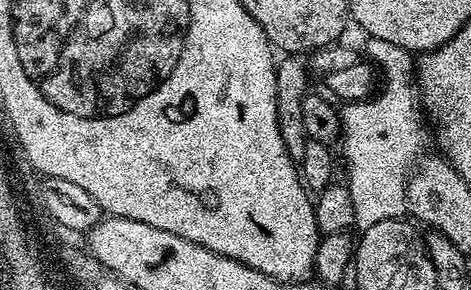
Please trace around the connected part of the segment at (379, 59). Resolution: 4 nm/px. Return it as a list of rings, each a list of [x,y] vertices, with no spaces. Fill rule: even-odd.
[[[369,38],[367,42],[363,54],[382,72],[382,86],[372,98],[359,103],[349,103],[340,111],[338,143],[338,151],[340,147],[341,153],[344,154],[343,170],[344,167],[348,170],[346,186],[350,191],[350,201],[354,201],[356,227],[360,229],[378,225],[378,221],[399,219],[405,214],[408,202],[408,176],[425,154],[424,146],[427,145],[428,139],[430,143],[430,131],[426,126],[426,116],[418,98],[418,88],[414,78],[413,52],[402,49],[402,45],[394,45],[390,41],[381,39]]]

